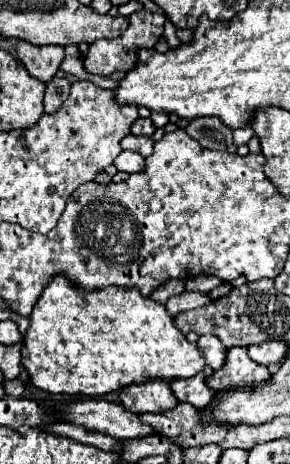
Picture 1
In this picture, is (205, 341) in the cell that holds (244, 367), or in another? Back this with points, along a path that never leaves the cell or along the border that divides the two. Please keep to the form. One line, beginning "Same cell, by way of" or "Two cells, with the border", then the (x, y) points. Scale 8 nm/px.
Two cells, with the border (213, 371), (219, 370), (225, 364), (229, 349)

